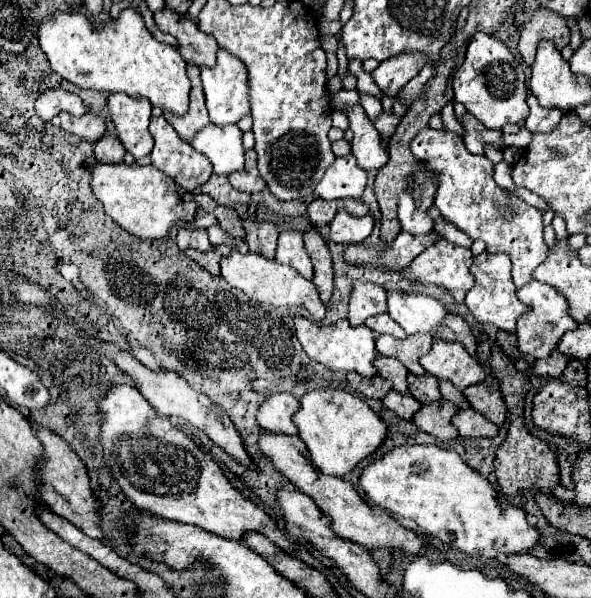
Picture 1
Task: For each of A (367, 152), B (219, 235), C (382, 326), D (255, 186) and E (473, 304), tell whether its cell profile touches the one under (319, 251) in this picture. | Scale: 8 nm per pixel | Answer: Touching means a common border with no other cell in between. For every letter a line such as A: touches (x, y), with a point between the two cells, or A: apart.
A: apart
B: apart
C: apart
D: apart
E: apart

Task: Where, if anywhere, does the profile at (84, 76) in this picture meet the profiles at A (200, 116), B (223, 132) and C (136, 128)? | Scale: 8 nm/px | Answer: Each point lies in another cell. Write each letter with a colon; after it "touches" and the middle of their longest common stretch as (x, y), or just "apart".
A: touches (189, 96)
B: apart
C: touches (133, 97)

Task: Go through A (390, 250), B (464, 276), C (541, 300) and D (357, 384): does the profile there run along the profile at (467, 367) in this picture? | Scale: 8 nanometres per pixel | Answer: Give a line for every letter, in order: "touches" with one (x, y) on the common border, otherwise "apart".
A: apart
B: apart
C: apart
D: apart

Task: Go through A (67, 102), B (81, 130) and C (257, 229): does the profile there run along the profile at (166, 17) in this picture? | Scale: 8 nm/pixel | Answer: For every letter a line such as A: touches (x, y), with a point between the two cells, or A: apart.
A: apart
B: apart
C: apart

